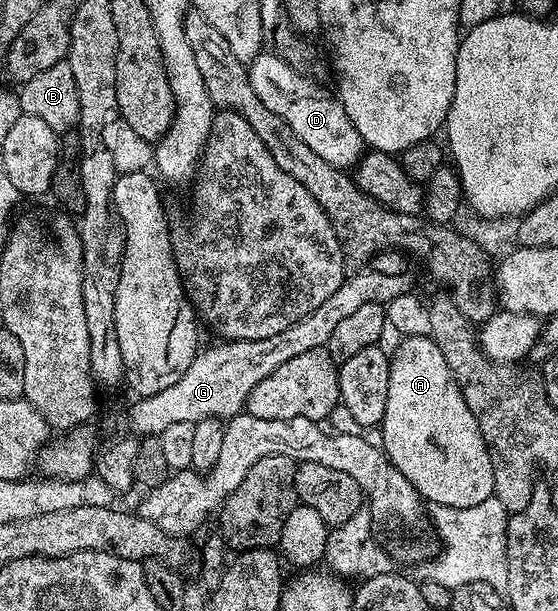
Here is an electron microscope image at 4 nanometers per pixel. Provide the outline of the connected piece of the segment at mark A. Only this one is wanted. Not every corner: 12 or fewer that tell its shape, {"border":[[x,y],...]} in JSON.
{"border":[[431,336],[390,354],[381,432],[424,502],[494,497],[477,419]]}

